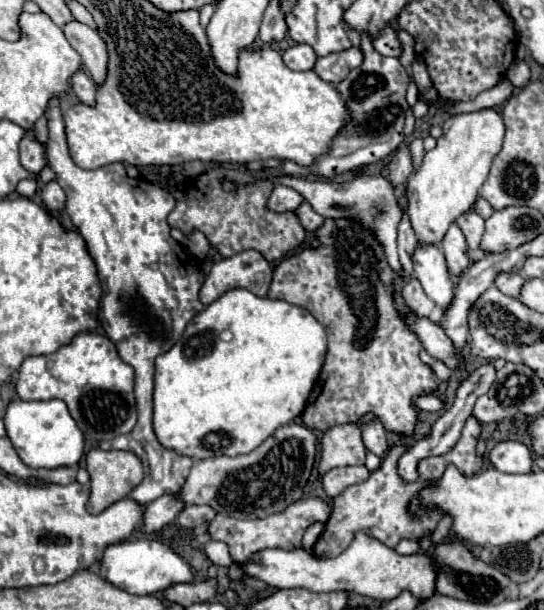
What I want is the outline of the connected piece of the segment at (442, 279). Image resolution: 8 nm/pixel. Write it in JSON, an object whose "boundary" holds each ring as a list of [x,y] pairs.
{"boundary":[[[422,246],[414,252],[414,276],[420,280],[426,296],[446,310],[454,300],[454,282],[450,278],[446,258],[438,246]]]}

